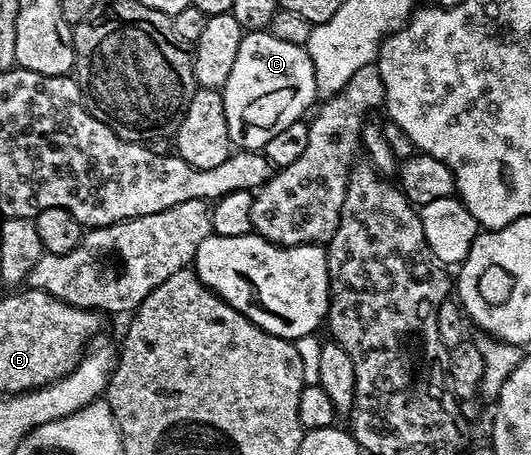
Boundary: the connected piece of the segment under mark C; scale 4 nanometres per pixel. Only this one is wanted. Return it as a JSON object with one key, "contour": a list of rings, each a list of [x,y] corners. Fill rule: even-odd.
{"contour":[[[268,30],[243,35],[232,74],[228,74],[228,82],[220,91],[224,98],[224,115],[228,118],[230,143],[238,150],[265,149],[266,143],[280,134],[280,130],[303,119],[320,96],[316,70],[305,47],[283,42]]]}

